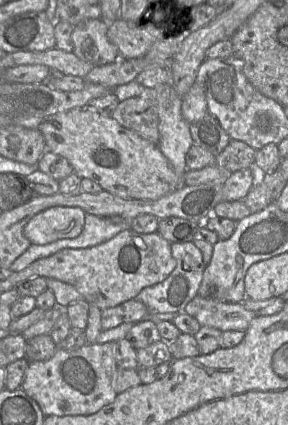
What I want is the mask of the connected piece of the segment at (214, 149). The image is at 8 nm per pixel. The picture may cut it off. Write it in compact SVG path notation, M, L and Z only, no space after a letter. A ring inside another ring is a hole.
M210 113L202 119L189 124L193 144L217 156L230 143L231 138Z

